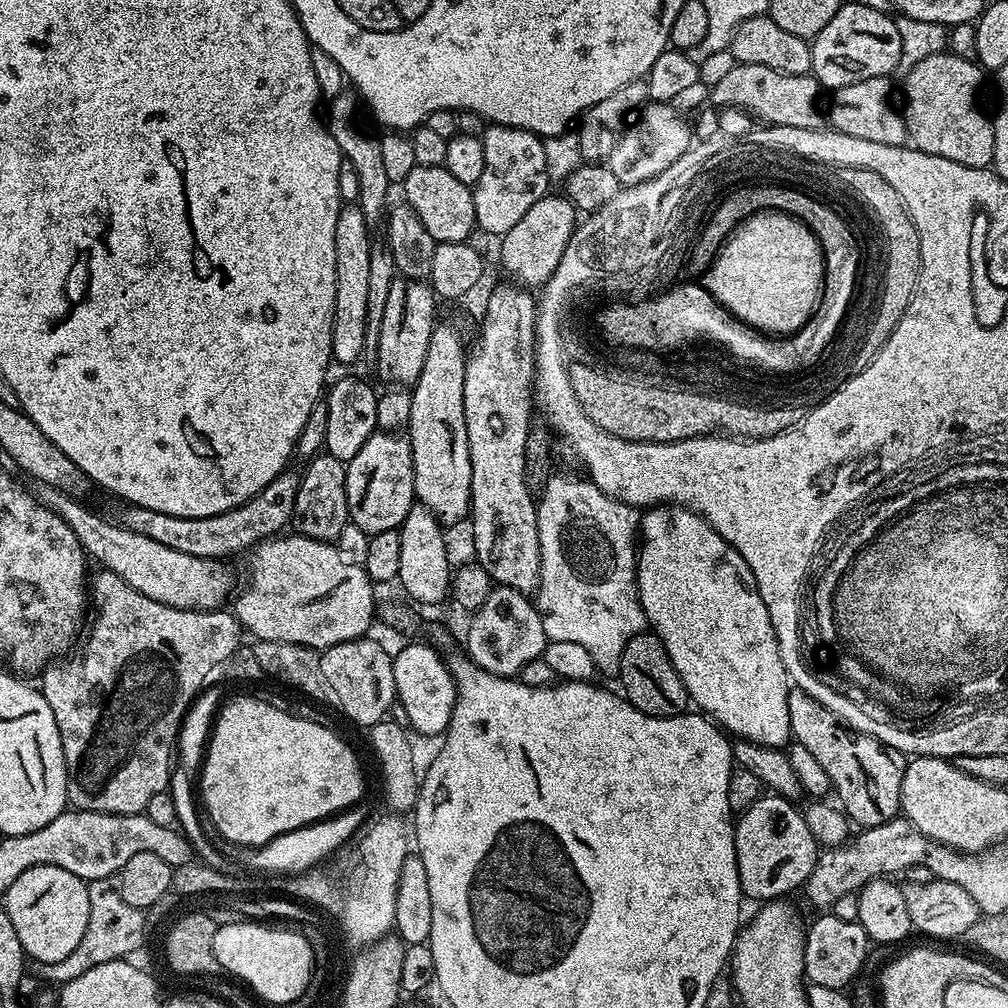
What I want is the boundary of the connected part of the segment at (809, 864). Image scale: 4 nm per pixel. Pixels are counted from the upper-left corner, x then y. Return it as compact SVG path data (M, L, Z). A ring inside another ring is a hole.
M765 794L761 796L754 806L750 806L745 812L739 813L734 824L736 833L736 865L738 866L738 878L740 890L745 897L759 902L779 900L787 897L787 892L803 889L805 882L810 878L810 870L814 870L814 862L818 855L818 843L806 824L803 811L787 800L785 796Z

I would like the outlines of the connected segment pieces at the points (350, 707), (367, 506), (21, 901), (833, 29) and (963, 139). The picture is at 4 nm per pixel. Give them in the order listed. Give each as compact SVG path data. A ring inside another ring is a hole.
M361 638L350 642L338 642L320 652L323 677L327 686L334 690L335 707L348 720L361 724L364 730L388 716L396 699L394 686L393 653L387 652L373 638Z
M396 430L373 432L370 438L366 438L366 446L362 446L362 450L358 450L358 454L354 454L354 458L346 464L346 506L351 527L364 532L365 537L382 534L386 530L397 530L415 503L417 499L411 441L407 435Z
M34 866L18 878L2 897L2 907L10 914L10 922L24 947L24 955L38 964L62 962L82 942L86 922L90 922L88 884L62 866Z
M855 2L841 3L838 14L830 18L829 24L811 41L812 46L812 71L821 89L835 90L850 86L852 83L864 83L879 76L891 77L895 67L900 63L902 54L901 35L892 16L888 17L887 11L879 12L870 6L858 6Z
M945 50L931 54L922 62L918 62L910 74L902 80L904 86L904 106L902 115L905 122L907 139L911 147L919 152L934 154L938 158L950 158L950 162L958 162L971 168L988 168L994 158L994 130L989 113L980 109L980 83L985 73L979 63L958 58Z

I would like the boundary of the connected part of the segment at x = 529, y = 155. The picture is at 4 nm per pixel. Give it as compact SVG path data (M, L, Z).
M489 123L480 137L486 154L486 170L472 188L476 228L489 232L495 238L504 235L526 215L526 210L544 196L549 195L550 181L546 166L546 150L541 137L514 126Z

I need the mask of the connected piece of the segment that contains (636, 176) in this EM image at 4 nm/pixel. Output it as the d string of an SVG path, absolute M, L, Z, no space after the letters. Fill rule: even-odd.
M649 101L639 111L640 119L625 127L623 135L620 136L606 161L606 165L623 187L653 180L689 148L692 143L691 123L676 116L673 108L675 107L671 103Z

